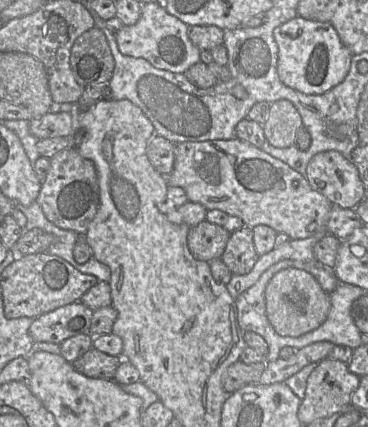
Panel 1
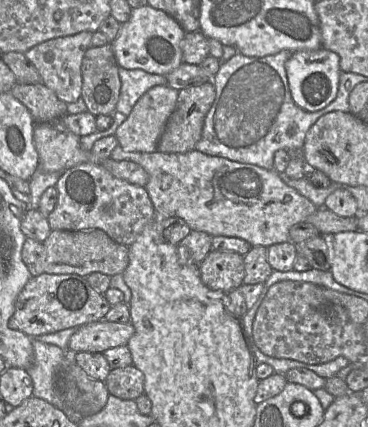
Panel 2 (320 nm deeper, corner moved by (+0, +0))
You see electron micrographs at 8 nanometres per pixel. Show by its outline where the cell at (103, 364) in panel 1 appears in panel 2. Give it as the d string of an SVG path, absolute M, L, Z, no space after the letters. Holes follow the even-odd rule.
M132 365L111 369L104 383L109 394L122 400L135 400L144 394L144 375Z

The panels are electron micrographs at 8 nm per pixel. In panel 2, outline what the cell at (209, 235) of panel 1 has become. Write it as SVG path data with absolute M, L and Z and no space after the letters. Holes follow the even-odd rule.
M211 250L199 264L202 283L226 294L238 289L245 276L243 256L236 252Z

